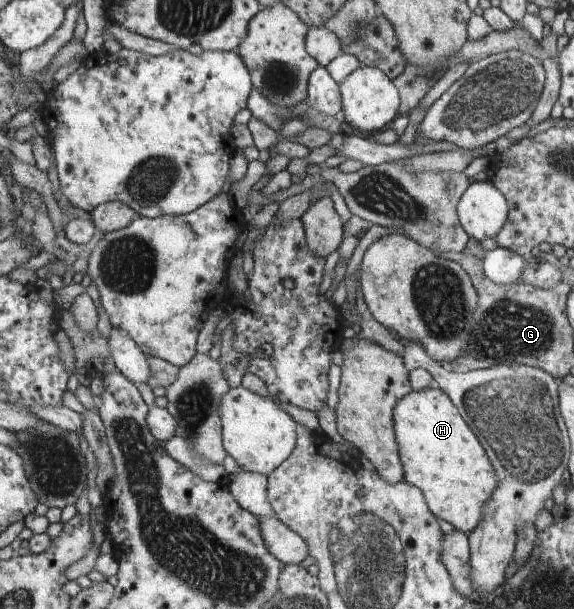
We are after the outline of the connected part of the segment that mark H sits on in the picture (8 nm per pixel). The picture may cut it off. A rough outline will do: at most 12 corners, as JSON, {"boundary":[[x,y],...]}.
{"boundary":[[437,385],[395,406],[405,481],[477,529],[497,470]]}

